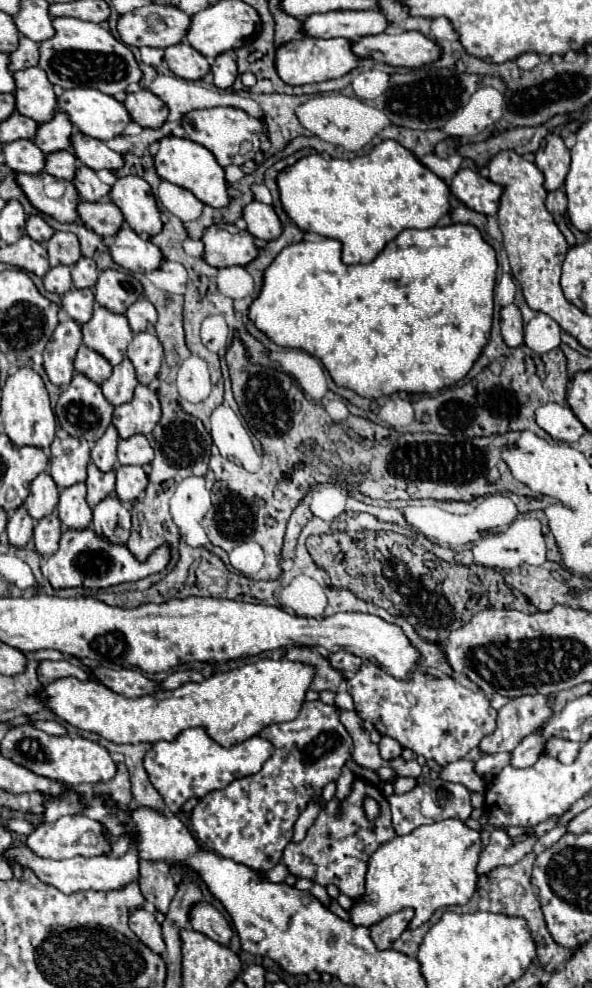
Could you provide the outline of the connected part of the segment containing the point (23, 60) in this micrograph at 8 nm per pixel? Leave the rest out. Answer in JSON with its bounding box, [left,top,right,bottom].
[9,36,39,72]

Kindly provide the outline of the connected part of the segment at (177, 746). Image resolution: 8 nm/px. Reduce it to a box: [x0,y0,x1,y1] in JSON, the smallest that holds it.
[145,728,275,812]

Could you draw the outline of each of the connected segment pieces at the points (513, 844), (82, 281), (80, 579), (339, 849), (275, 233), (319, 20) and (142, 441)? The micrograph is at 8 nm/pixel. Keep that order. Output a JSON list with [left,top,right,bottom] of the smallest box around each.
[[477,830,535,876],[71,258,99,288],[41,528,171,588],[281,778,395,898],[243,202,283,242],[303,10,391,40],[117,434,153,464]]

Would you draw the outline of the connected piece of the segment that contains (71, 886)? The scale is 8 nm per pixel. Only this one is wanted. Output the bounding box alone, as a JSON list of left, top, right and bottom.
[1,844,139,894]

